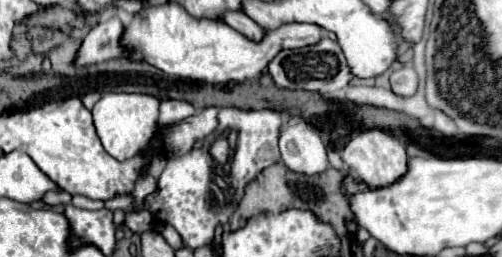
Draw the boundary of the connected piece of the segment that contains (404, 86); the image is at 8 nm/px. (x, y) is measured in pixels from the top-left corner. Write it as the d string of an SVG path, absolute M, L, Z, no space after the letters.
M403 66L391 74L389 84L397 96L409 98L417 92L417 72L411 66Z

